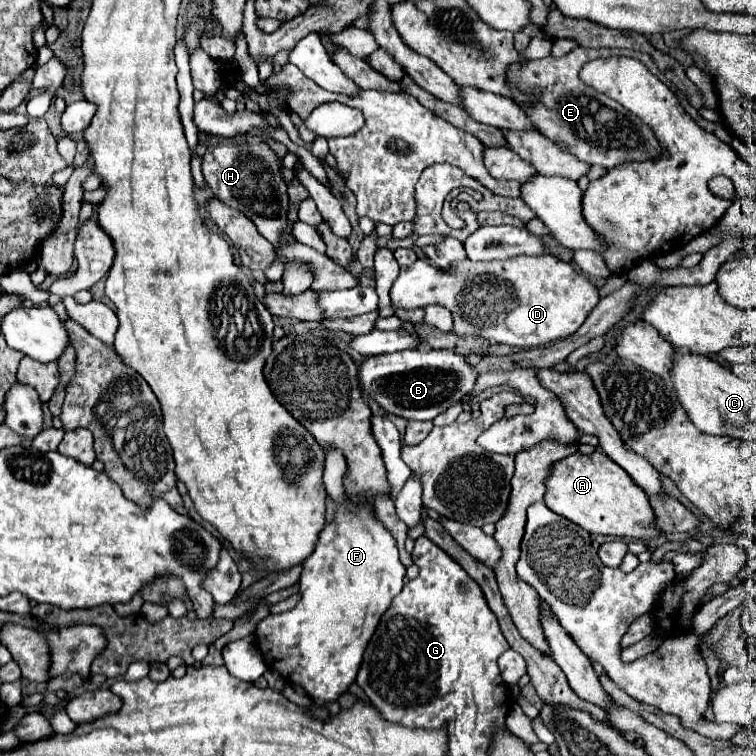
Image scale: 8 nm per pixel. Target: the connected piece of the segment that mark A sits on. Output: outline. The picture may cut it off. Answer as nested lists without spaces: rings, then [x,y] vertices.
[[[595,449],[591,455],[573,453],[557,461],[545,479],[545,489],[543,503],[589,533],[635,537],[643,541],[661,533],[655,527],[655,515],[643,489],[639,489],[639,485],[635,485],[631,477],[627,477],[627,473],[623,473],[623,469],[619,469],[619,465],[615,465],[615,461],[611,461],[601,449]]]

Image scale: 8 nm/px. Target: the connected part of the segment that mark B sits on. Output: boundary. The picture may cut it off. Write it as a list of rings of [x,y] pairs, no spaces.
[[[427,343],[413,351],[367,357],[361,365],[359,379],[365,395],[371,395],[387,413],[409,421],[431,421],[451,405],[463,403],[473,393],[477,371],[467,357],[451,349],[431,349]]]

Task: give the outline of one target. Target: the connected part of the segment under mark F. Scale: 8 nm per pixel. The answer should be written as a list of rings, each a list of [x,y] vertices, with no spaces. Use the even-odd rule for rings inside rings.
[[[349,499],[347,505],[339,507],[337,503],[337,515],[333,523],[321,531],[313,555],[303,563],[303,573],[299,579],[301,599],[293,609],[281,615],[269,615],[257,625],[255,637],[267,667],[281,673],[289,683],[303,687],[315,705],[337,701],[339,695],[347,693],[355,681],[365,647],[381,621],[381,615],[389,609],[393,597],[401,591],[403,577],[405,567],[399,561],[397,543],[391,533],[375,519],[373,505],[355,505]]]

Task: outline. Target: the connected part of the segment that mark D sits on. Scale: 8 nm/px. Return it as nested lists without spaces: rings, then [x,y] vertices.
[[[513,257],[509,261],[461,261],[457,273],[435,269],[427,261],[401,267],[391,287],[391,303],[401,309],[427,307],[439,303],[453,313],[453,331],[461,337],[483,337],[489,343],[531,349],[573,335],[587,313],[599,303],[597,287],[573,265],[547,257]]]

